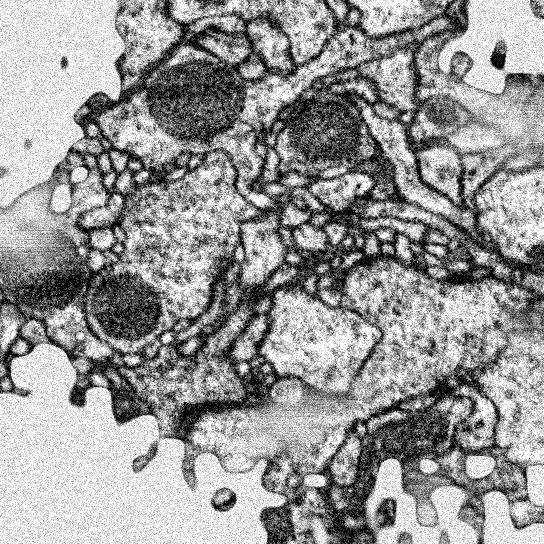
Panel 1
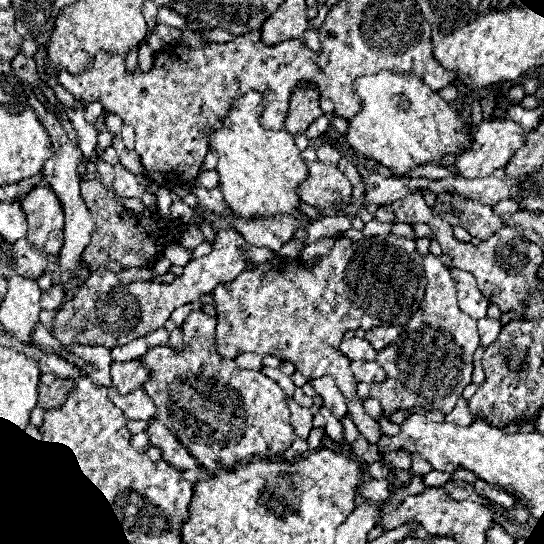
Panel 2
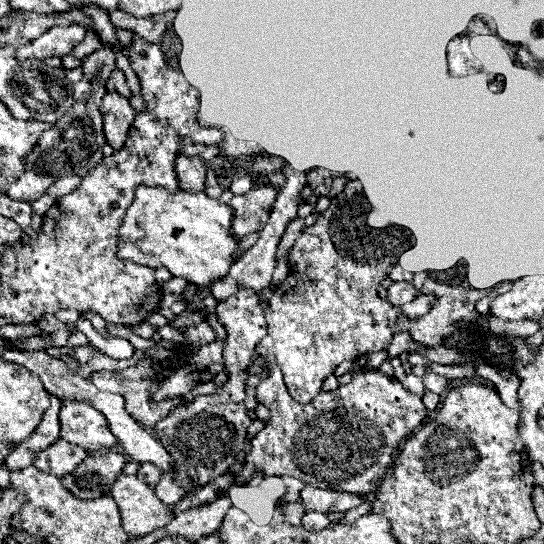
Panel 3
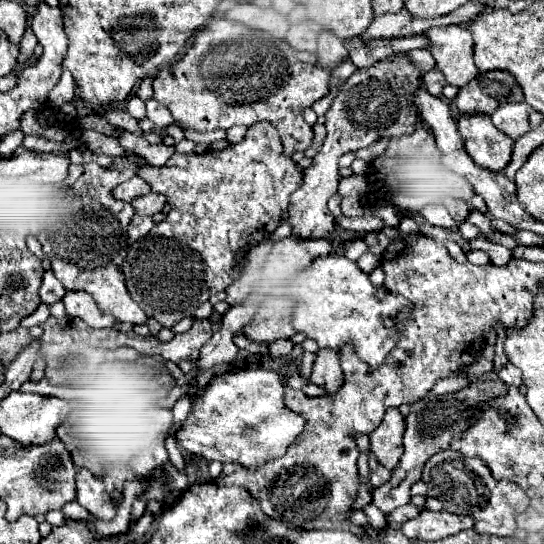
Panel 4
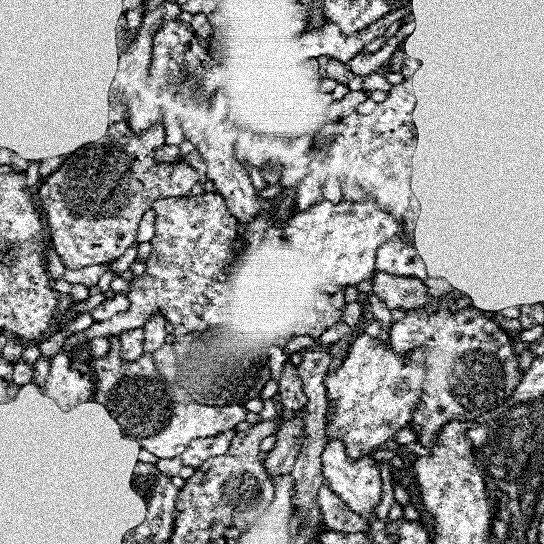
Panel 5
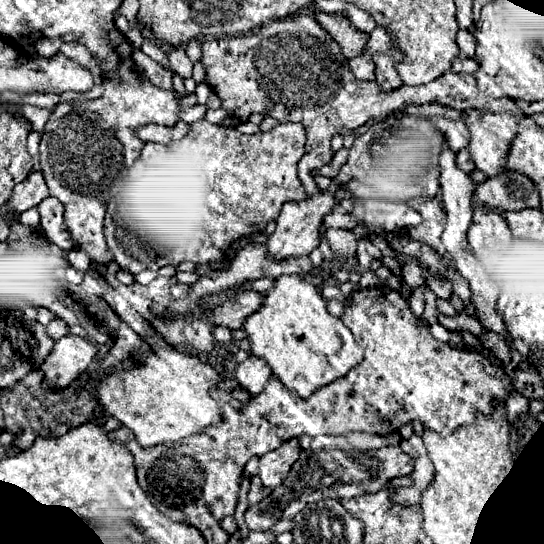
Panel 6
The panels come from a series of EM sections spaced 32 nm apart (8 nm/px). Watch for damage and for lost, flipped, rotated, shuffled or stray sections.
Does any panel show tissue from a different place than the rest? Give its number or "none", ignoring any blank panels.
none

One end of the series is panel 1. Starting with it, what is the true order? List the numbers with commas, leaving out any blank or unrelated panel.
1, 6, 3, 4, 2, 5

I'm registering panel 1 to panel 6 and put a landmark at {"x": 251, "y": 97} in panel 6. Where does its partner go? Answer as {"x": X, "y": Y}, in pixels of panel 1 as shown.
{"x": 166, "y": 144}

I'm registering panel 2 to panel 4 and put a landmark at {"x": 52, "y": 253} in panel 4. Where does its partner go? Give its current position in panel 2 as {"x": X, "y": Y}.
{"x": 467, "y": 361}

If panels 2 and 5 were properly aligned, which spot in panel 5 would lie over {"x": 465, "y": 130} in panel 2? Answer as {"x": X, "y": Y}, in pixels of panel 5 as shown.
{"x": 369, "y": 450}

